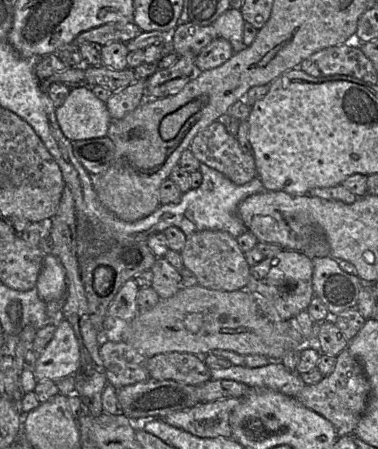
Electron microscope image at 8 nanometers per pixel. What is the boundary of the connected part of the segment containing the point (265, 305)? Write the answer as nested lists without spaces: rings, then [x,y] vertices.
[[[282,249],[279,253],[265,259],[250,268],[249,281],[246,290],[255,298],[263,314],[272,321],[293,321],[301,311],[307,310],[314,297],[313,262],[301,251]]]

